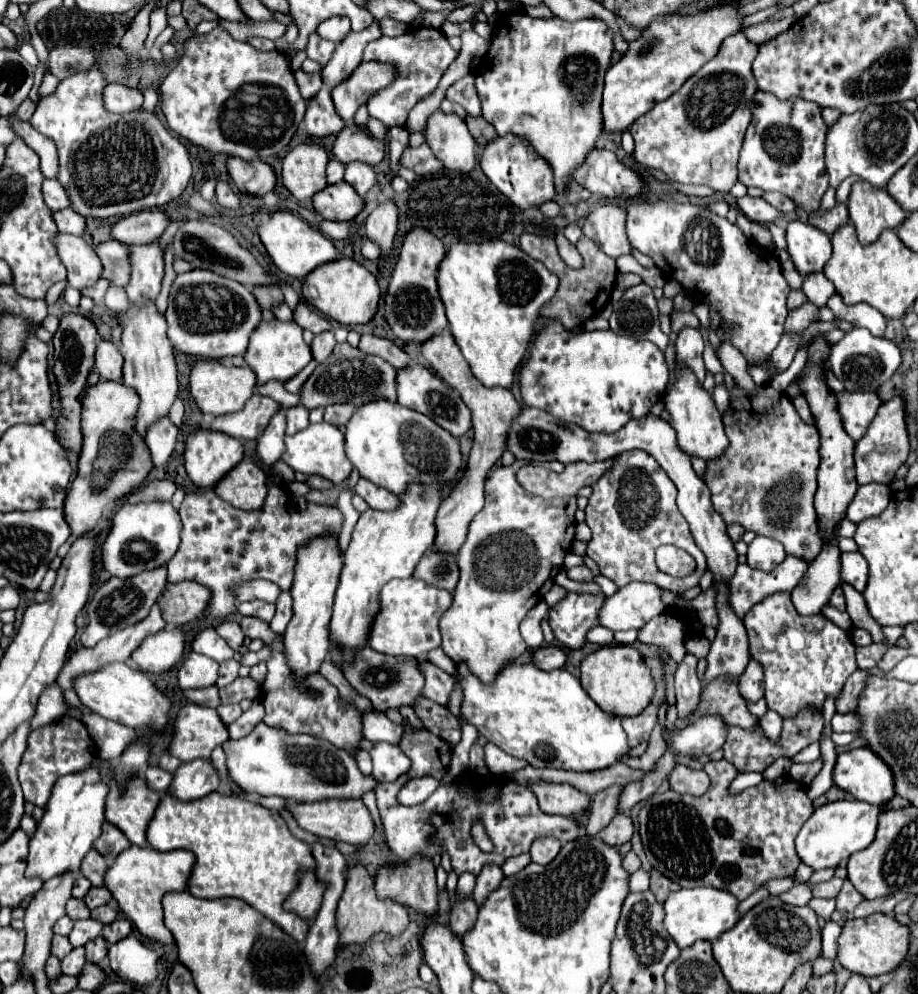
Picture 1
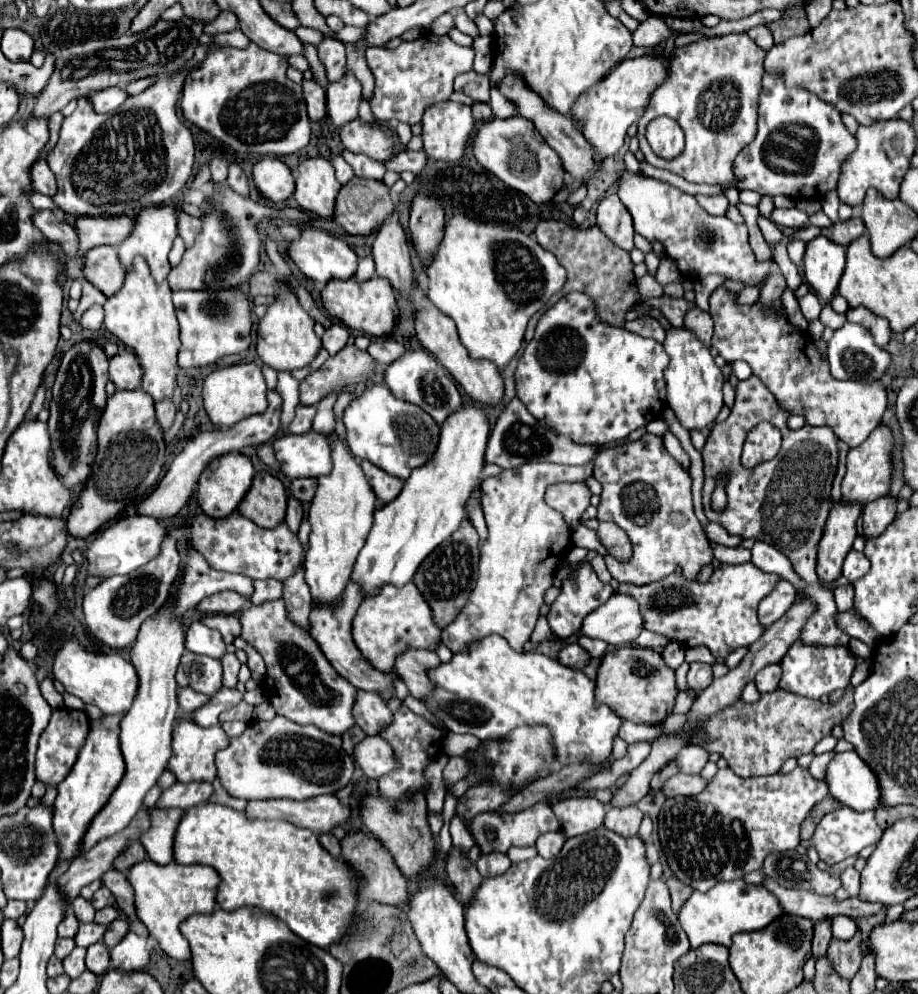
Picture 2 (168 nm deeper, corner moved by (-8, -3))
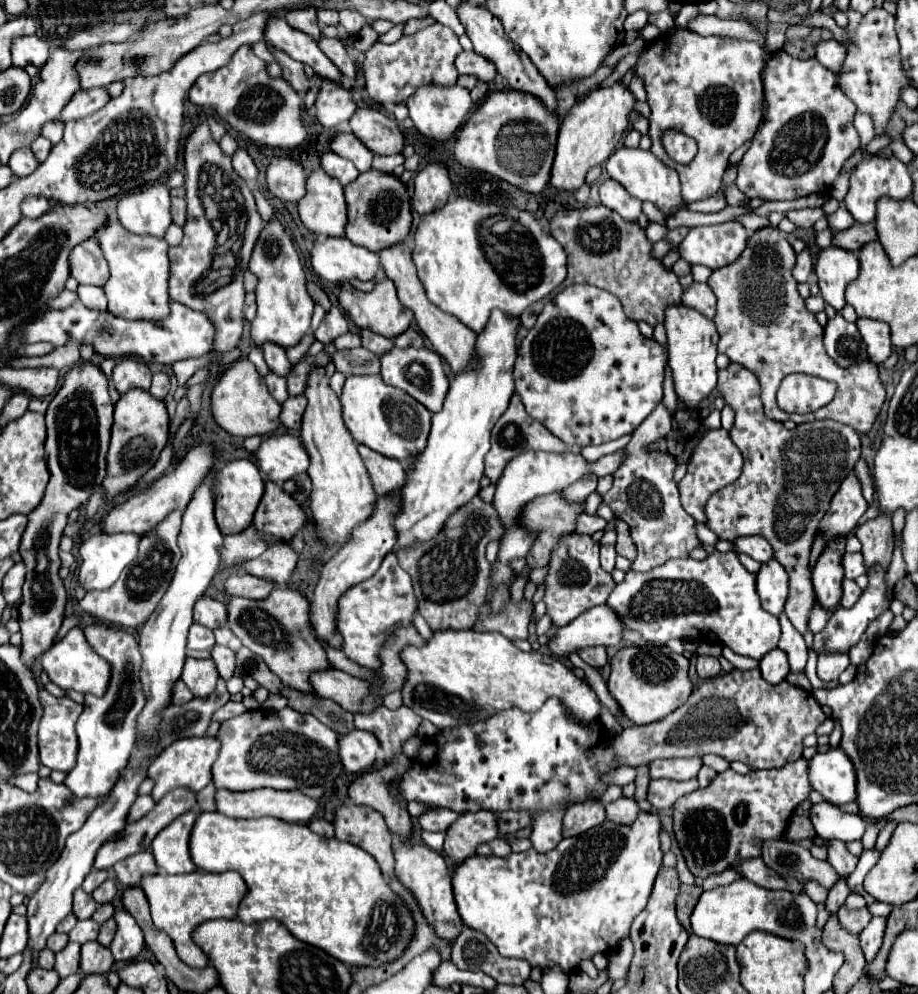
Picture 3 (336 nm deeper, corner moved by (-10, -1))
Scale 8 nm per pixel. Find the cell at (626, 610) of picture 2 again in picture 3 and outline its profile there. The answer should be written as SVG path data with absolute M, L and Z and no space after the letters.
M595 606L575 620L571 624L559 628L553 638L549 638L547 648L557 658L567 658L571 652L577 652L587 646L613 646L621 642L623 622L619 616L603 606Z

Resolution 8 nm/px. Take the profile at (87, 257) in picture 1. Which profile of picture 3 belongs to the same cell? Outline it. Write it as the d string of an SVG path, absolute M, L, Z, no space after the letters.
M31 196L31 198L25 198L25 200L21 202L21 212L23 212L23 216L27 216L27 218L39 218L39 216L45 214L49 208L51 208L51 204L49 204L45 198L41 198L41 196Z

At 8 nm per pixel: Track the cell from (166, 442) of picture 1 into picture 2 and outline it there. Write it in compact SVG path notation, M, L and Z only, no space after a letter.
M163 400L163 402L155 404L155 410L157 410L157 422L159 422L161 430L167 432L173 426L173 422L175 422L177 406L171 400Z

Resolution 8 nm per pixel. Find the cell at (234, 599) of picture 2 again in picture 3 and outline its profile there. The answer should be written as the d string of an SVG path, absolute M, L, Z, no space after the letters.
M231 574L225 586L227 596L247 596L253 600L259 598L267 598L269 592L275 588L275 584L271 584L271 580L259 580L255 576L247 576L247 574Z

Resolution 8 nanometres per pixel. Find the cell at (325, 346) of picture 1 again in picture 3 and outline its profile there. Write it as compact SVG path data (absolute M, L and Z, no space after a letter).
M331 306L331 310L327 310L323 322L319 324L319 328L315 330L315 338L323 344L333 342L337 336L345 334L349 330L349 322L343 316L343 312L337 306Z

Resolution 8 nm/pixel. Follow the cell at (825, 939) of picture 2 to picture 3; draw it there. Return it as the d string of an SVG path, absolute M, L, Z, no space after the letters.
M839 876L839 880L831 886L829 896L827 896L827 904L825 904L825 908L829 910L829 914L837 914L839 906L845 902L845 898L849 896L849 892L851 892L851 888L847 888L847 878Z

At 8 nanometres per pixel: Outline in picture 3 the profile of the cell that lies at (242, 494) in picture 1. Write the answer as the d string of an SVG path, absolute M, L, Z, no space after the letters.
M273 482L265 484L265 494L253 520L259 532L289 542L307 524L307 520L309 518L303 508L281 486Z

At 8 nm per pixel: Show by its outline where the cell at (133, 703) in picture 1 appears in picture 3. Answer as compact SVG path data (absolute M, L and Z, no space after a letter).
M73 628L65 638L61 638L59 642L55 642L43 656L41 656L41 664L43 670L47 672L49 680L57 686L61 686L63 690L77 690L81 694L95 694L95 696L103 696L103 692L109 686L109 678L111 678L111 666L93 652L93 648L87 644L83 630L81 628Z

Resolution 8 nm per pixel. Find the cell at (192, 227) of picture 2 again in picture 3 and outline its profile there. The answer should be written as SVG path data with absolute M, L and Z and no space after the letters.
M171 198L171 220L177 226L185 224L185 200L183 198Z

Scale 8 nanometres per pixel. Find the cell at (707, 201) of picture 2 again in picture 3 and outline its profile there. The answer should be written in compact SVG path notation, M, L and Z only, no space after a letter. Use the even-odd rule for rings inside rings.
M685 28L673 30L675 34L671 34L671 38L665 38L665 34L655 38L651 48L639 56L633 70L643 78L647 104L651 108L651 152L679 172L683 200L695 202L719 190L729 156L745 140L751 140L761 124L763 48L757 42L699 36ZM665 130L677 130L695 138L699 152L691 164L679 166L667 156L661 146L661 134Z

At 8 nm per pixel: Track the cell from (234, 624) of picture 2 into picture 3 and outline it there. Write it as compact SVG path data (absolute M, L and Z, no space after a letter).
M201 596L193 610L193 620L197 624L205 624L207 628L223 628L227 624L227 608L223 602L213 600L209 596Z

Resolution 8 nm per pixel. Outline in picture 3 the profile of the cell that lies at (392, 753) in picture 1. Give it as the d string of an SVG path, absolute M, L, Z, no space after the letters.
M355 730L339 734L339 758L347 774L361 774L373 768L377 760L379 740L375 734L365 730Z

